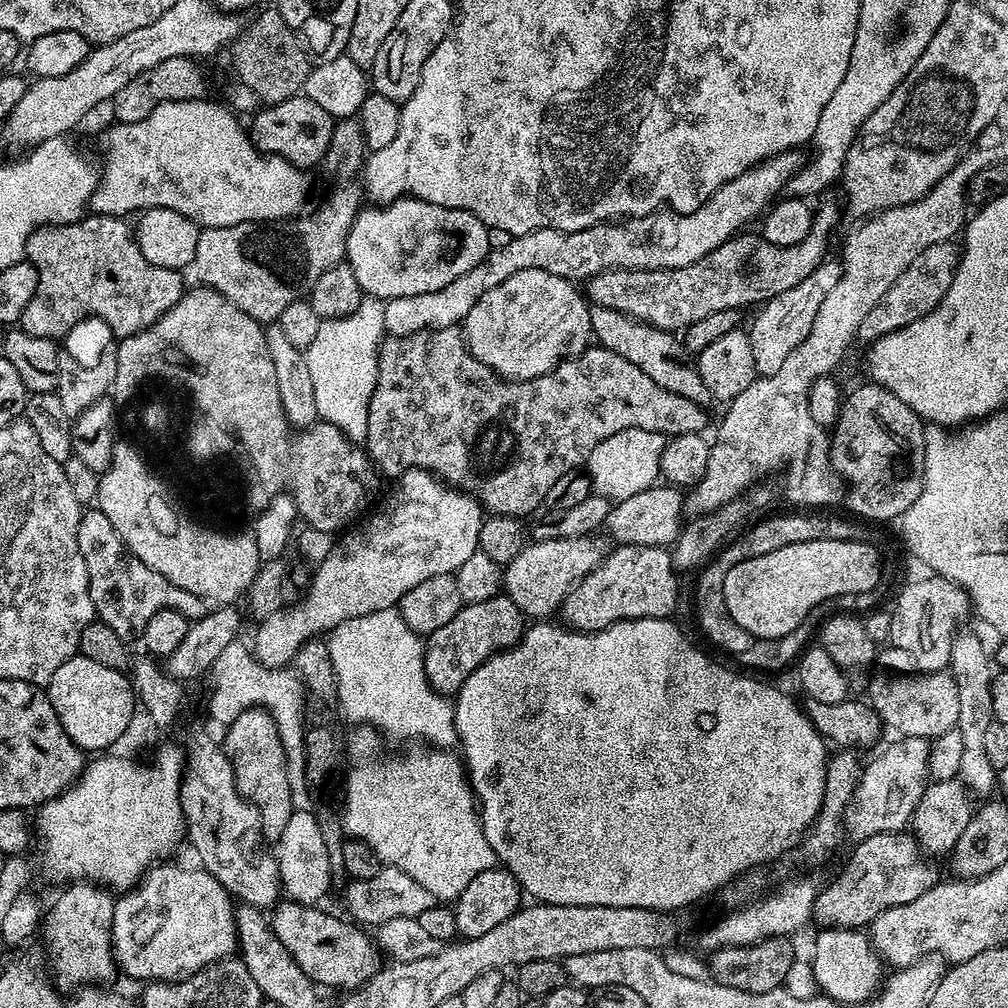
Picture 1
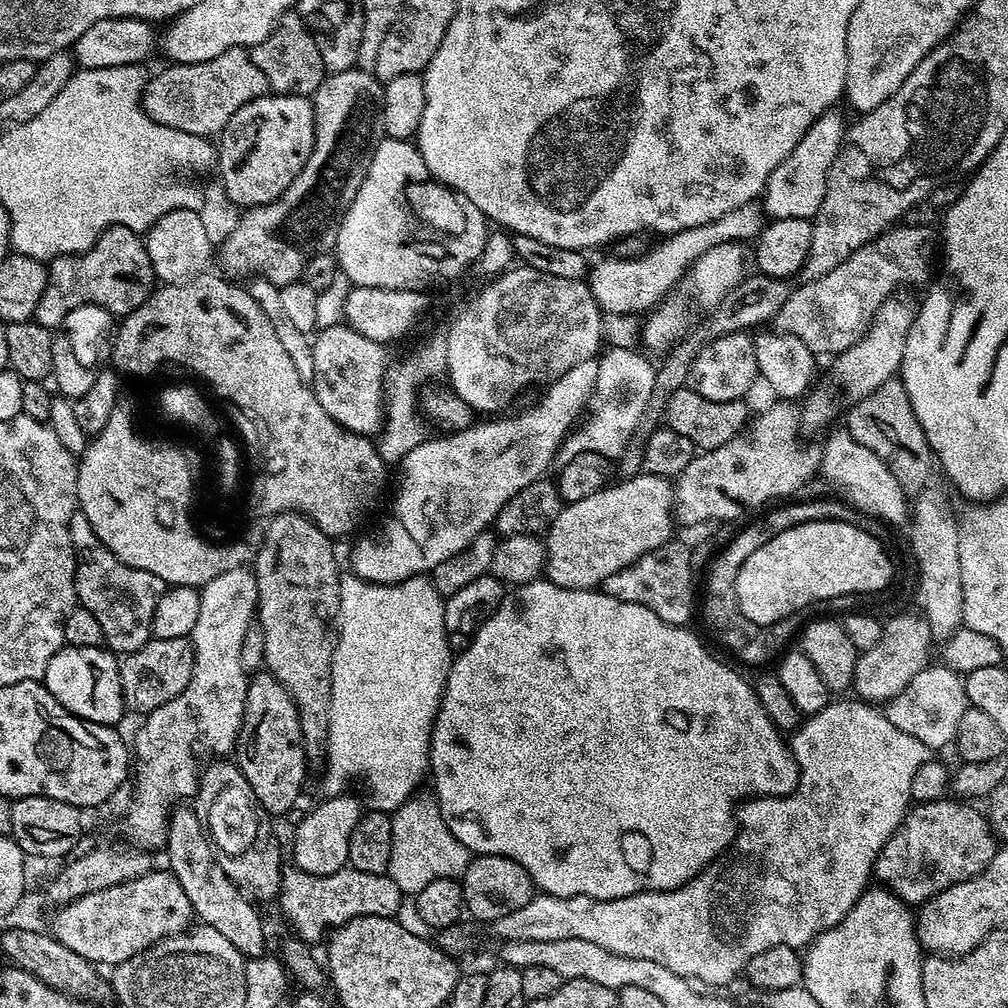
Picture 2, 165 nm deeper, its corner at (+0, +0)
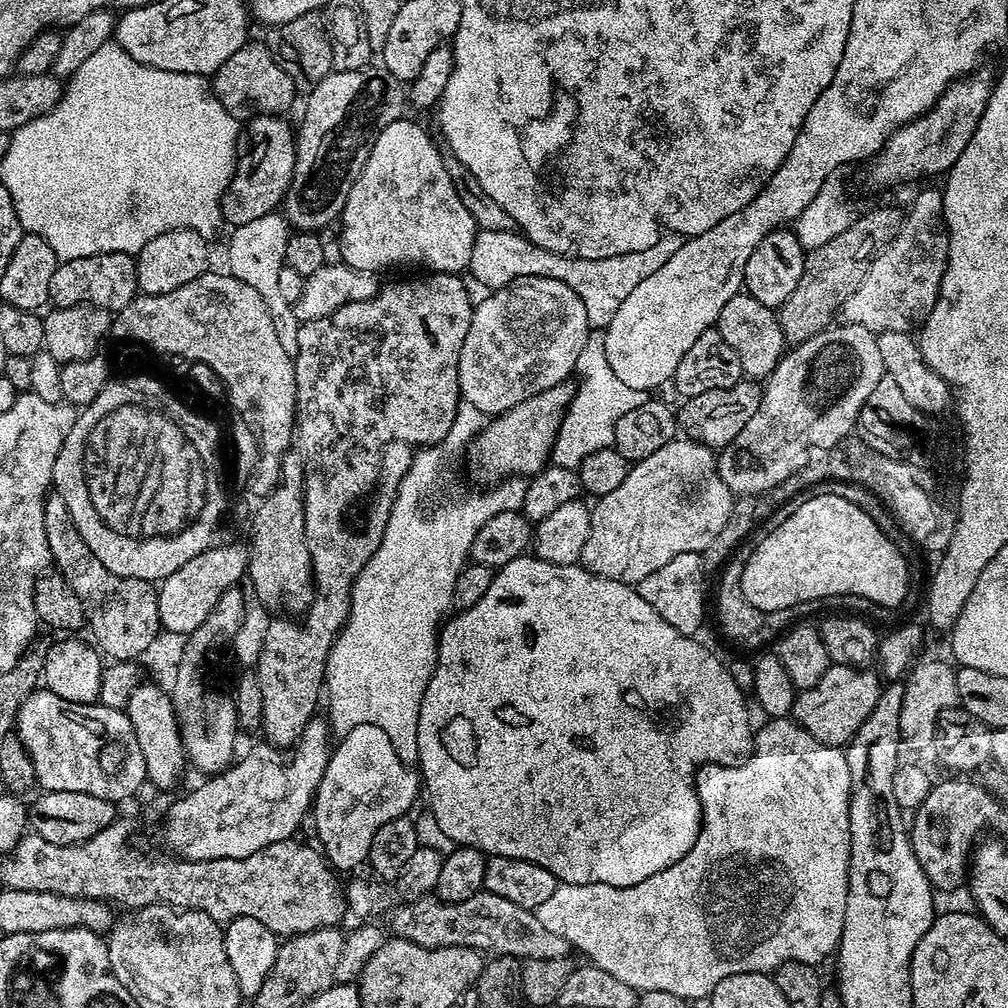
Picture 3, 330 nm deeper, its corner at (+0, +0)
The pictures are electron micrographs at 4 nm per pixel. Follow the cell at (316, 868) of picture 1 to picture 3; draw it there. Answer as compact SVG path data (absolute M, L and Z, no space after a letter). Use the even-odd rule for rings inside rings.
M358 726L339 737L314 801L319 847L329 865L336 870L363 865L374 834L386 822L411 813L412 803L421 792L421 777L398 758L394 744L378 726Z

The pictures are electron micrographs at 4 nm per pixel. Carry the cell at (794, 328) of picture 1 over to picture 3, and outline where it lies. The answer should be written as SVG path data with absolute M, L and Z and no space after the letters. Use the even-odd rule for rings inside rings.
M939 187L922 189L906 208L901 232L872 261L858 290L846 298L843 323L861 324L877 334L919 329L940 297L940 283L948 265L948 238L943 191Z

